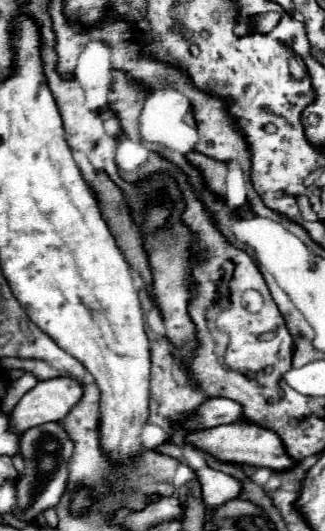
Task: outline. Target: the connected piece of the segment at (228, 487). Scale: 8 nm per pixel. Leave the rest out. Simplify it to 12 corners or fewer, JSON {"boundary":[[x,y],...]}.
{"boundary":[[196,467],[206,509],[216,509],[240,495],[234,477]]}

